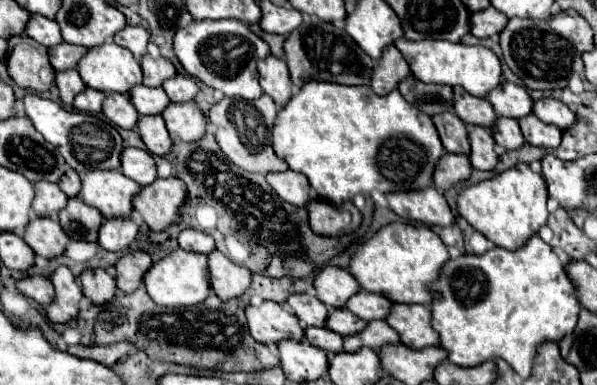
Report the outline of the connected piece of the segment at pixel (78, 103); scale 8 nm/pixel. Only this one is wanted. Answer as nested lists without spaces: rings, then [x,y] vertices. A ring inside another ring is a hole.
[[[86,88],[82,94],[78,94],[78,98],[74,100],[74,108],[78,108],[80,112],[88,112],[88,114],[94,114],[94,112],[102,112],[102,102],[104,102],[106,94],[100,94],[98,90],[92,90],[92,88]]]

